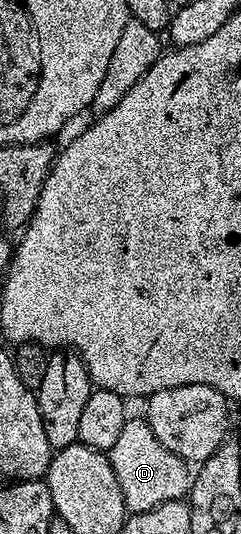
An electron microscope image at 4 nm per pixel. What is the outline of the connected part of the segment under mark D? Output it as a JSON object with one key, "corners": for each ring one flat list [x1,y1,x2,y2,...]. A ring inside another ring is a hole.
{"corners":[[128,418,125,426,121,426,121,435,118,436,117,442,113,442,109,459,113,466,113,474,117,474,117,482,121,486,121,494,123,495,123,501,127,503,128,513,148,512,165,502,182,500,188,495,188,461,182,460,177,454,173,454,165,446,161,446,161,442,157,442,157,434,153,434,153,430,147,425,146,419]]}

